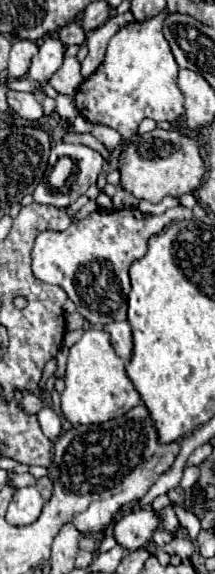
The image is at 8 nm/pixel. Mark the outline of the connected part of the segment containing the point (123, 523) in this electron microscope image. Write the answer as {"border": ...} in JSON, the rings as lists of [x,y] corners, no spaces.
{"border":[[[136,508],[130,514],[122,516],[114,524],[114,538],[128,550],[144,548],[152,534],[160,528],[162,520],[156,510],[142,510]]]}

